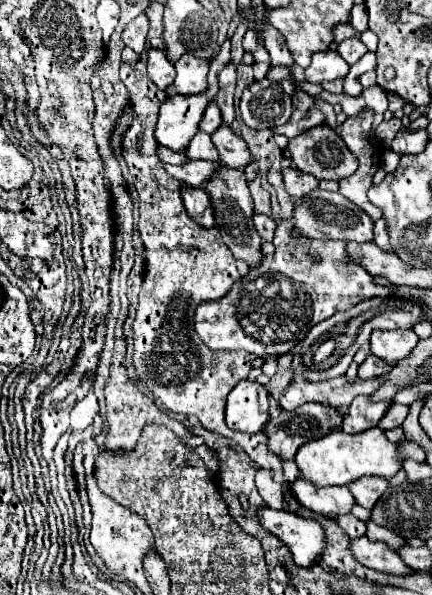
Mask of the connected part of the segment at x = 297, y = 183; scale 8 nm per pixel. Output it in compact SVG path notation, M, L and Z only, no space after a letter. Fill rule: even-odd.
M287 167L283 169L283 183L287 193L297 201L301 197L305 197L309 191L313 191L319 185L319 179L315 179L309 173L303 173L295 167Z

